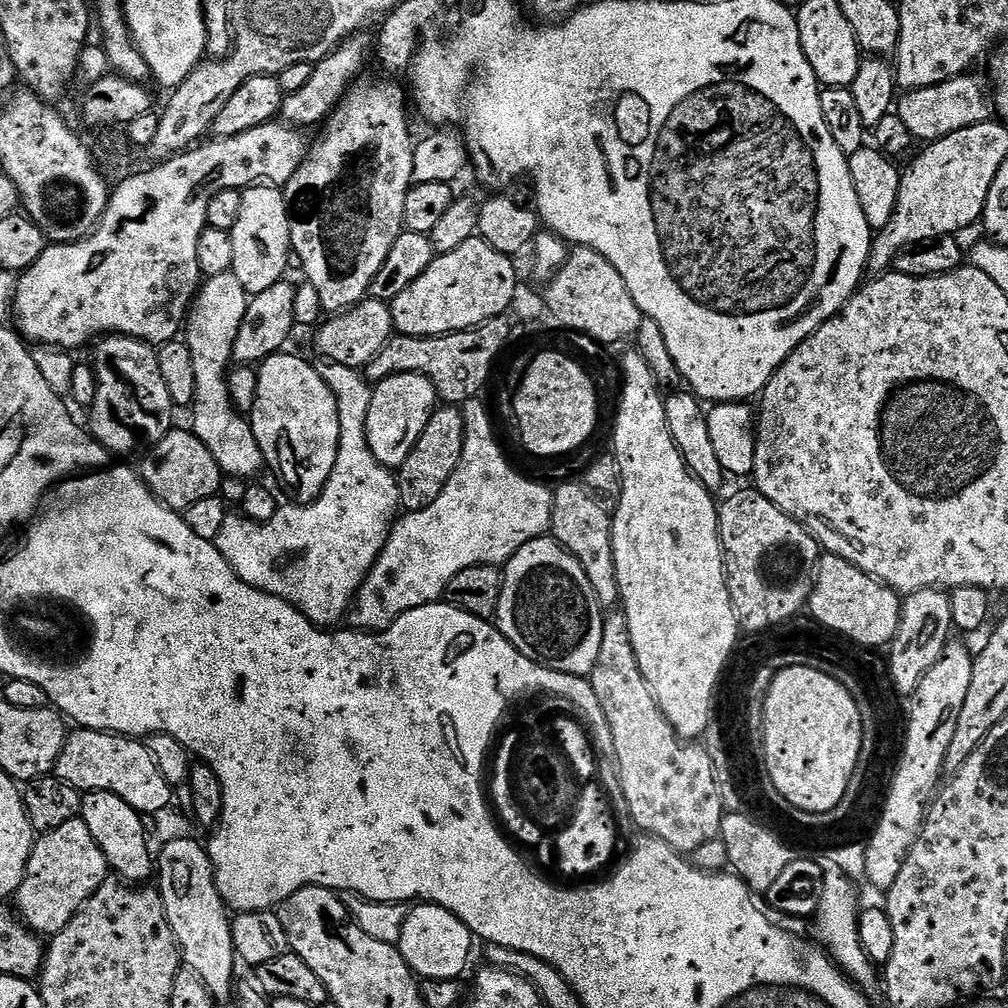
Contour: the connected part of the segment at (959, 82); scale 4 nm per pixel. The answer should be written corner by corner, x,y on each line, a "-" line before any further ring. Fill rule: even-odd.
972,75
955,76
946,82
938,82
938,86
914,88
899,97
898,114
913,138
923,142
941,140
946,134
954,134
954,130
966,130
966,126
978,126
993,119
994,100
989,85

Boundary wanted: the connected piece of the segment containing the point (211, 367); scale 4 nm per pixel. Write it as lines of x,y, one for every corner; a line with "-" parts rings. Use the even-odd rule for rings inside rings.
231,272
207,278
201,283
186,321
186,343
194,361
196,379
196,403
190,409
191,431
214,454
214,462
225,477
251,481
260,471
265,471
264,455
250,431
250,424
236,411
228,389
228,373
233,367
234,338
246,318
249,295
242,290
242,282
-
188,332
188,336
187,336

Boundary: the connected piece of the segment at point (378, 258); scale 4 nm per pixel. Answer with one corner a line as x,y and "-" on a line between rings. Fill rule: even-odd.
363,80
352,84
348,89
340,104
333,109
332,115
323,125
322,131
324,133
316,141
314,139
311,141
302,166
298,166
294,178
290,178
290,182
283,185
282,188
284,201
288,207
292,250
295,259
300,259
300,264
304,267
305,274
308,275
305,276
307,283
312,284
314,290
318,290
318,298
322,302
325,313
328,314
347,312
349,308
359,304
371,293
374,274
378,274
378,270
382,270
382,262
386,262
386,254
390,254
394,242
398,242
401,232
405,231
406,194
413,186
414,154
412,149
414,147
414,135
412,136
411,130
408,129
408,114
404,110
404,96
400,93
400,88
396,84
387,84
384,80

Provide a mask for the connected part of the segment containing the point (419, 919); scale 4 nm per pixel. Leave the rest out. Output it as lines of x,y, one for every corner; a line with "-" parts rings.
420,902
407,909
398,947
402,958
417,977
459,981
460,975
468,968
472,944
474,937
471,930
454,914
450,914
450,910
437,904

